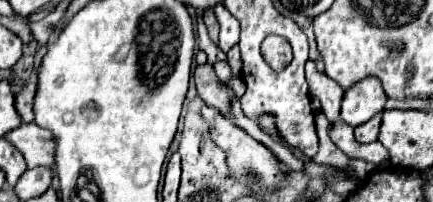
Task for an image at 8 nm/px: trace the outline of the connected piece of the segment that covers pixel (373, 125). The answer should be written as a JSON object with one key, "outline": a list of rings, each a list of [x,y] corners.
{"outline":[[[383,112],[375,114],[371,120],[367,120],[367,122],[361,124],[361,126],[357,126],[357,128],[355,128],[355,138],[357,138],[357,142],[373,142],[373,140],[377,140],[377,136],[379,136],[379,126],[381,126],[381,118],[383,118]]]}

